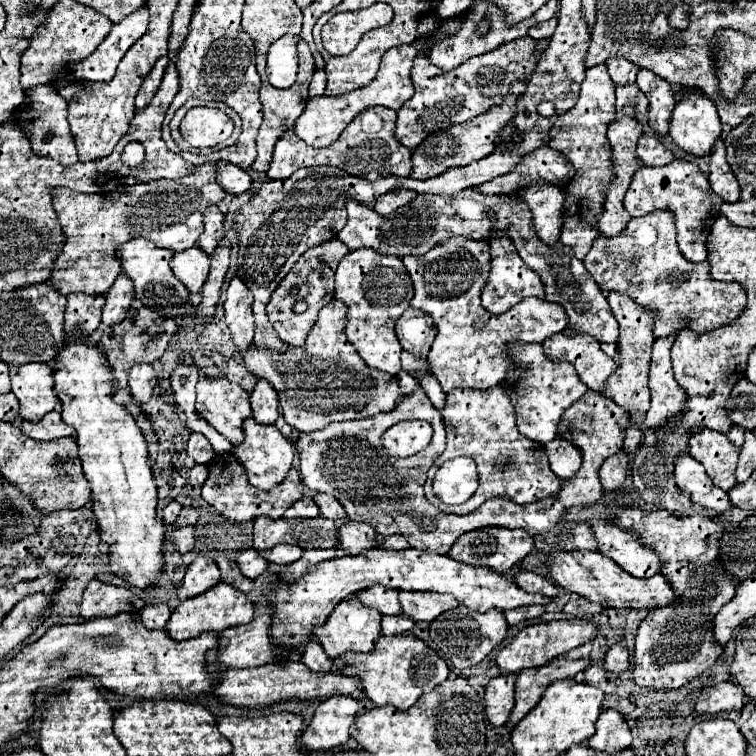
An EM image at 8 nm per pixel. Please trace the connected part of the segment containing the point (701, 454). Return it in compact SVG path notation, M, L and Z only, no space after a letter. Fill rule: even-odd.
M700 427L696 433L688 433L688 453L698 463L706 467L706 473L714 481L716 487L730 491L736 485L734 471L740 455L740 447L736 447L726 433L718 433L706 427Z

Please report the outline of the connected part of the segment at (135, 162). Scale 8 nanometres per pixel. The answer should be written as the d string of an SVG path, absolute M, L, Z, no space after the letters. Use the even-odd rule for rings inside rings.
M128 143L122 151L122 163L126 163L130 169L142 165L144 161L144 145L142 143Z

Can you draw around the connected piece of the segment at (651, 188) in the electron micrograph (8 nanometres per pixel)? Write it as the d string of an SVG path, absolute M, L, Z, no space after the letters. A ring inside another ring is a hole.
M674 159L672 163L662 165L662 167L642 167L634 175L628 187L628 193L624 197L624 207L632 217L646 215L648 211L658 209L658 207L672 209L676 215L678 247L682 255L692 263L706 261L706 237L710 233L714 219L720 215L722 201L712 191L708 177L700 171L696 163L686 161L686 159Z

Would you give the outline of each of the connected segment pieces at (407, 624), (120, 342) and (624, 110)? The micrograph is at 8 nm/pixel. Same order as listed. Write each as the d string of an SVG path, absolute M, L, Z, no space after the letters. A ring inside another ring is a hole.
M404 615L382 617L382 633L384 635L402 635L414 627L414 621Z
M134 299L130 309L128 309L126 319L120 321L118 325L106 327L104 333L102 333L102 339L100 339L104 357L106 357L106 361L112 369L112 375L114 375L114 381L118 383L118 387L126 385L128 371L130 371L132 365L136 365L136 363L154 363L156 359L160 359L166 345L168 345L168 341L170 341L170 337L174 335L174 331L176 331L174 321L166 321L158 313L146 309L138 299Z
M626 85L626 87L616 87L616 117L636 117L638 113L648 111L648 99L646 95L638 89L638 85Z

